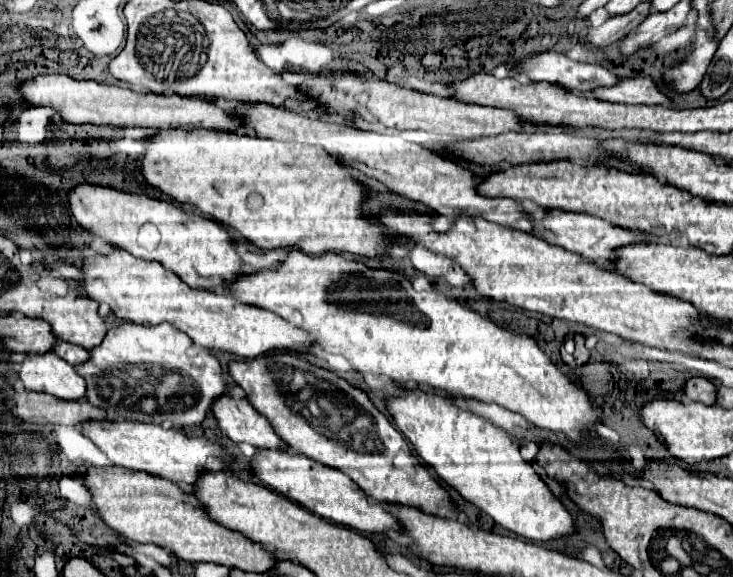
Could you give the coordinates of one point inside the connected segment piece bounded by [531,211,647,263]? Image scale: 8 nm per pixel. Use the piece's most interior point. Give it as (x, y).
(594, 239)

